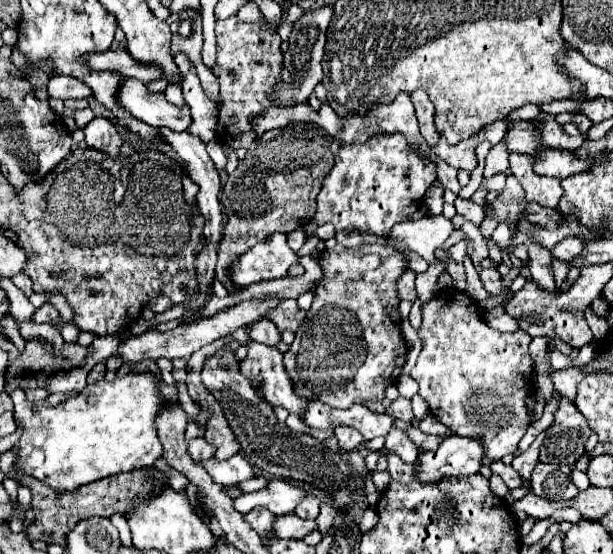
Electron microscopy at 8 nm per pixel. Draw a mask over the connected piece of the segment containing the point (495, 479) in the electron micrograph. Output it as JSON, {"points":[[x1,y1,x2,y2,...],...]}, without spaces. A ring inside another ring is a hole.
{"points":[[492,474,489,478,491,491,500,498,504,498,506,493,509,492,508,487,505,485,502,478,498,475]]}

